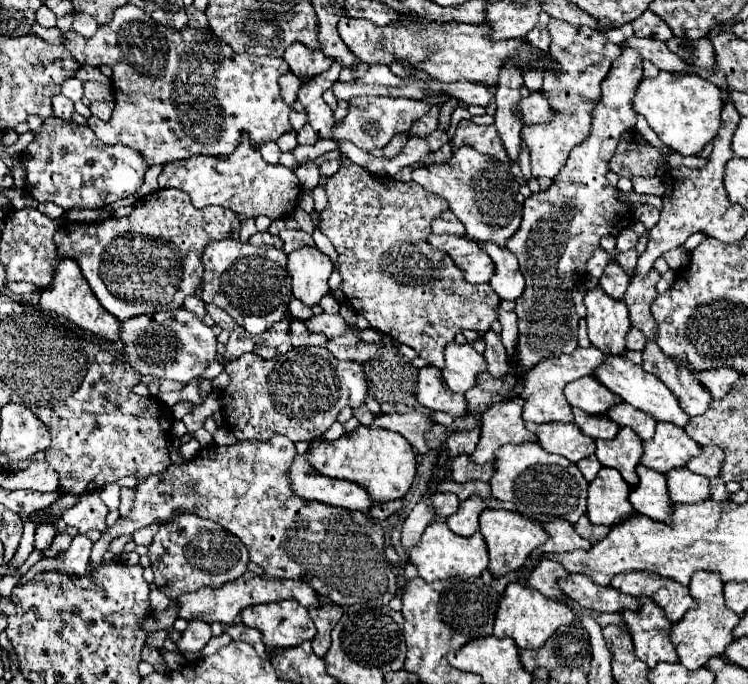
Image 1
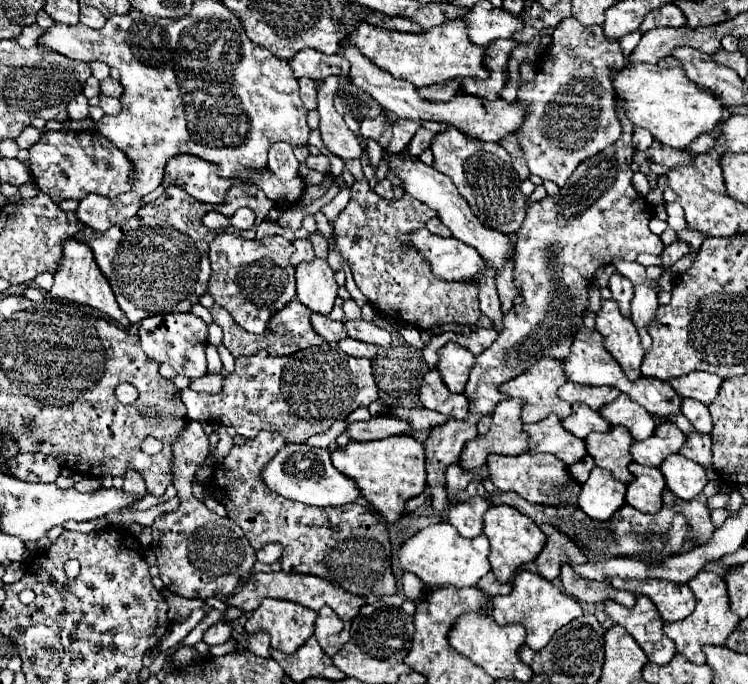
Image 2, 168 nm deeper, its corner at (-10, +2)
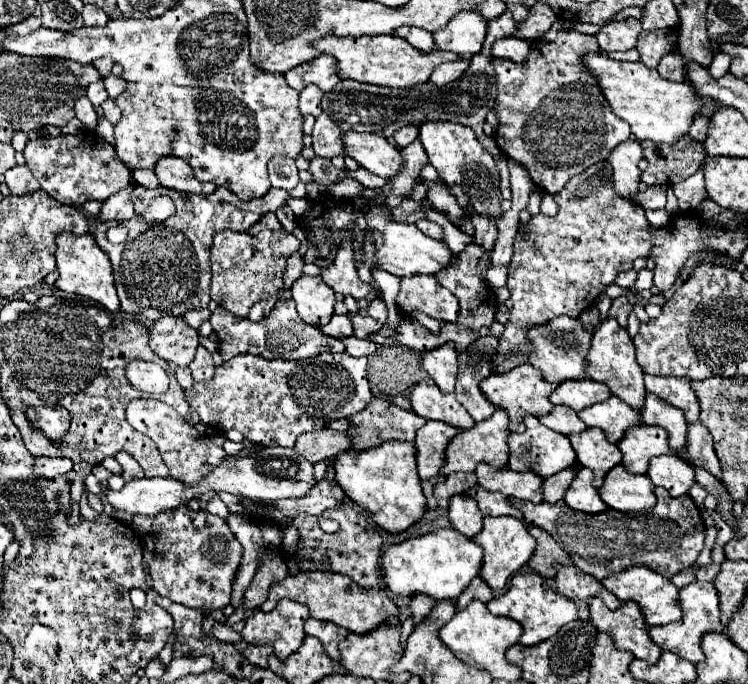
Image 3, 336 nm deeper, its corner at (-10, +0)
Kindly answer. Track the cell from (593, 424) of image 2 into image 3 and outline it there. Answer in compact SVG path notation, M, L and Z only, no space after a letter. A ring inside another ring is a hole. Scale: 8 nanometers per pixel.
M556 405L548 415L540 417L540 423L544 423L546 427L550 427L556 433L562 435L570 435L570 433L580 433L584 431L584 423L578 419L576 411L572 411L570 407L564 405Z

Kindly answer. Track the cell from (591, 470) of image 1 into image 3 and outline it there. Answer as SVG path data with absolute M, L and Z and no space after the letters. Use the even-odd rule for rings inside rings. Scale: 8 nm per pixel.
M570 467L570 469L564 469L564 471L544 479L542 491L544 491L544 501L546 503L556 503L556 501L560 501L564 497L564 491L566 491L568 483L572 481L572 475L576 473L576 469L578 467Z

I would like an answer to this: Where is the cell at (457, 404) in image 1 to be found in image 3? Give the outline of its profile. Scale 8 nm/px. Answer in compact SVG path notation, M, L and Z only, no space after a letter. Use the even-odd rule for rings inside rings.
M424 379L414 387L410 395L410 403L412 403L412 411L424 419L442 421L460 431L474 427L474 419L456 401L454 393L444 395L432 379Z

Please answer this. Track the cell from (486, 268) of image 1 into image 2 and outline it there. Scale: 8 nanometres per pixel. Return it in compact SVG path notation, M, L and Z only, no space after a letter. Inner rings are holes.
M418 229L416 233L410 233L410 237L402 239L406 239L408 245L416 245L416 249L428 257L436 277L444 281L476 279L486 269L480 253L454 237L440 237L428 229Z

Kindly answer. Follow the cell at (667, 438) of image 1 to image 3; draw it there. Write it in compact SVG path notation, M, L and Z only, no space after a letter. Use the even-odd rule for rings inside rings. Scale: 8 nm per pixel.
M636 425L628 429L618 441L618 447L622 451L622 467L632 475L644 475L652 457L670 453L668 433L650 425Z

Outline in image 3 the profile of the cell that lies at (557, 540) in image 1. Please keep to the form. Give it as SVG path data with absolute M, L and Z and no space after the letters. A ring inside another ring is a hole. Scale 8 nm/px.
M528 527L528 533L536 539L536 551L528 561L528 567L534 573L538 573L546 579L552 579L556 575L556 569L554 569L556 563L562 563L562 565L572 563L572 559L568 559L568 553L544 529Z

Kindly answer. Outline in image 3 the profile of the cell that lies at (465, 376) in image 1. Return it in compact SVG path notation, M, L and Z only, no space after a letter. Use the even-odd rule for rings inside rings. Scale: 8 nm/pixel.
M444 343L442 347L426 351L422 355L422 367L428 371L428 375L434 379L434 383L440 387L442 393L454 393L458 367L456 367L456 349L452 343Z

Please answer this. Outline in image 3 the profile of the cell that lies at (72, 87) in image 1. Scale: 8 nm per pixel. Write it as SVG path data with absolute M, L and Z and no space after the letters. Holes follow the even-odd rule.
M96 81L96 83L90 83L88 85L88 93L86 93L86 97L94 103L94 105L100 105L100 103L104 103L106 99L108 99L108 93L106 93L106 87L104 87L104 83L102 81Z

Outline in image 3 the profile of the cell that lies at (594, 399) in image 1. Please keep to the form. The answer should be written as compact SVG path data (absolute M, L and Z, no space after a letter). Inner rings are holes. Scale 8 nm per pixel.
M570 379L562 381L552 393L550 401L554 405L566 405L574 411L580 411L584 407L590 407L598 401L604 401L610 397L610 391L606 385L596 383L592 379Z

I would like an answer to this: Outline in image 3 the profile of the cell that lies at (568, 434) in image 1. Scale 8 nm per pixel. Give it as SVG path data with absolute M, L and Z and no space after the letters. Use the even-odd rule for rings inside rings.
M526 415L524 417L524 425L526 431L524 433L516 433L508 437L508 469L512 471L534 471L536 475L540 475L542 479L556 475L558 471L564 471L572 465L576 465L576 453L572 451L572 445L568 443L566 435L560 435L548 427L544 427L536 417Z

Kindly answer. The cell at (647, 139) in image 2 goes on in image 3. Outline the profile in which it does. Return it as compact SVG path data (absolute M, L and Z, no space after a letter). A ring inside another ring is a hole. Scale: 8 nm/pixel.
M624 141L620 143L620 147L616 147L616 151L612 151L612 155L608 157L614 173L612 173L612 185L614 191L624 197L634 201L636 193L638 193L638 183L640 183L640 169L638 169L638 161L642 159L642 147L640 141Z

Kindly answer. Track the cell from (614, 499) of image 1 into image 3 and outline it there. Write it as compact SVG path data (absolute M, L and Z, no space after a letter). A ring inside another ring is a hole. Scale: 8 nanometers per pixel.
M580 467L580 471L576 471L576 475L564 495L566 507L582 511L582 513L600 513L600 511L608 509L604 505L604 501L600 499L598 489L594 489L592 477L594 475L588 467Z

